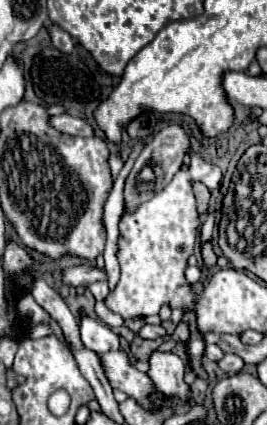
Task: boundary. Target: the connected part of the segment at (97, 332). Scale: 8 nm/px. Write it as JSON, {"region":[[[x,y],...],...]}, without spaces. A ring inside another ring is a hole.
{"region":[[[89,317],[81,319],[81,341],[99,355],[119,349],[119,337],[107,325]]]}

